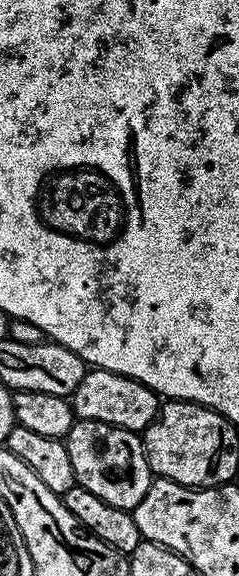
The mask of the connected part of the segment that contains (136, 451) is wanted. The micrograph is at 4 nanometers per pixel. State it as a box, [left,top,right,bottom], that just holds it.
[66,419,154,510]

